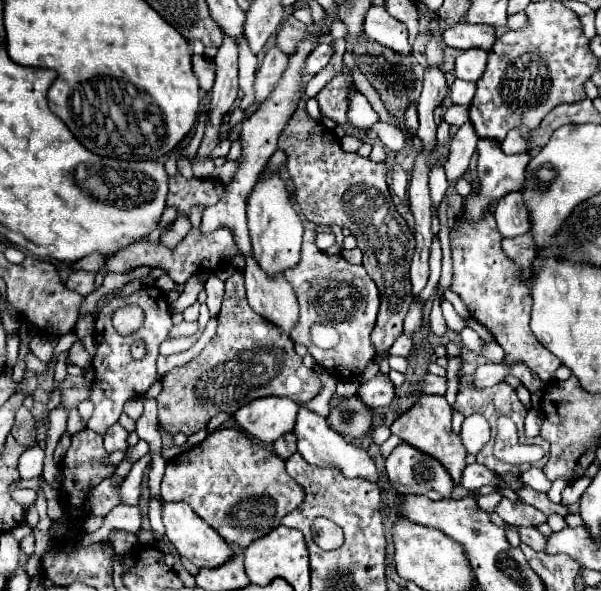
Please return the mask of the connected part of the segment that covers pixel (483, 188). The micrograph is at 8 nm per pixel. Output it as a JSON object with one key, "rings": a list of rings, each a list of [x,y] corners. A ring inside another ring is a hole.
{"rings":[[[480,139],[478,141],[478,167],[476,167],[480,187],[476,193],[470,193],[468,197],[464,197],[462,213],[478,223],[488,213],[488,209],[492,207],[494,201],[498,201],[500,197],[504,197],[512,191],[518,191],[524,185],[524,169],[528,165],[528,161],[530,161],[530,155],[506,155],[496,141]]]}

